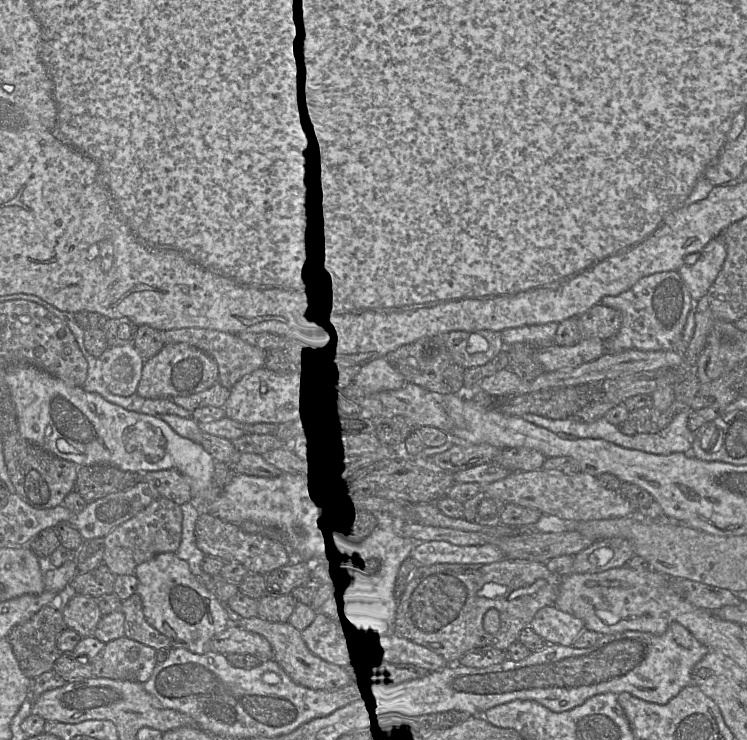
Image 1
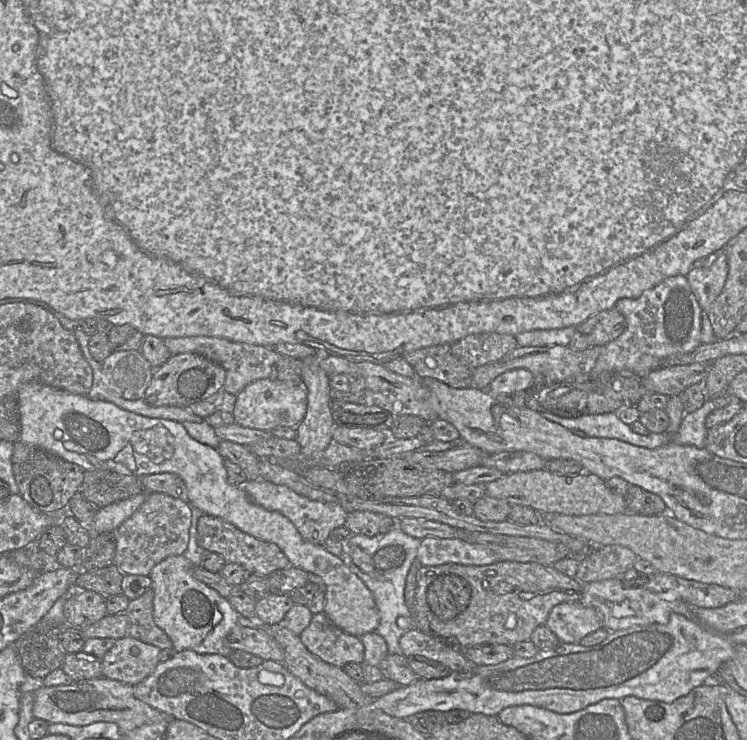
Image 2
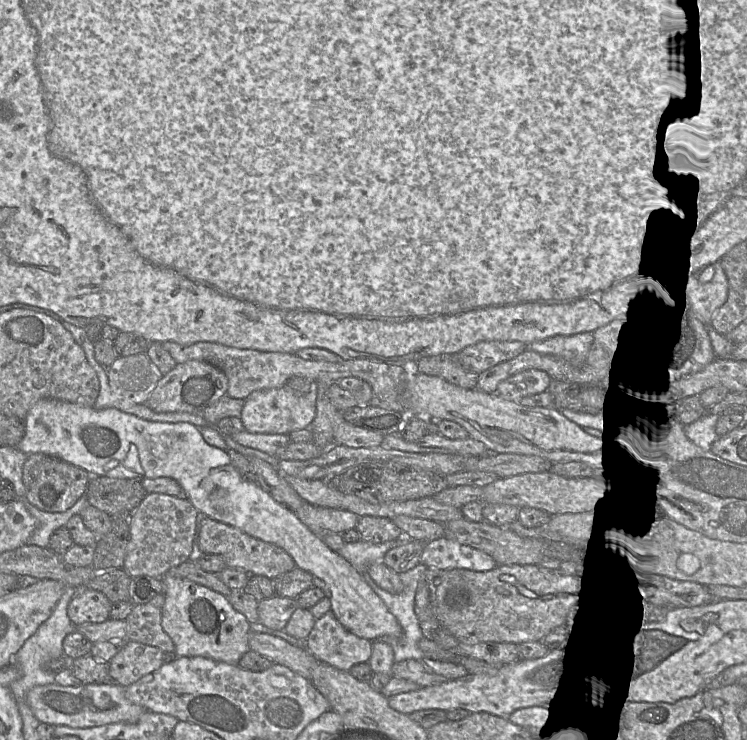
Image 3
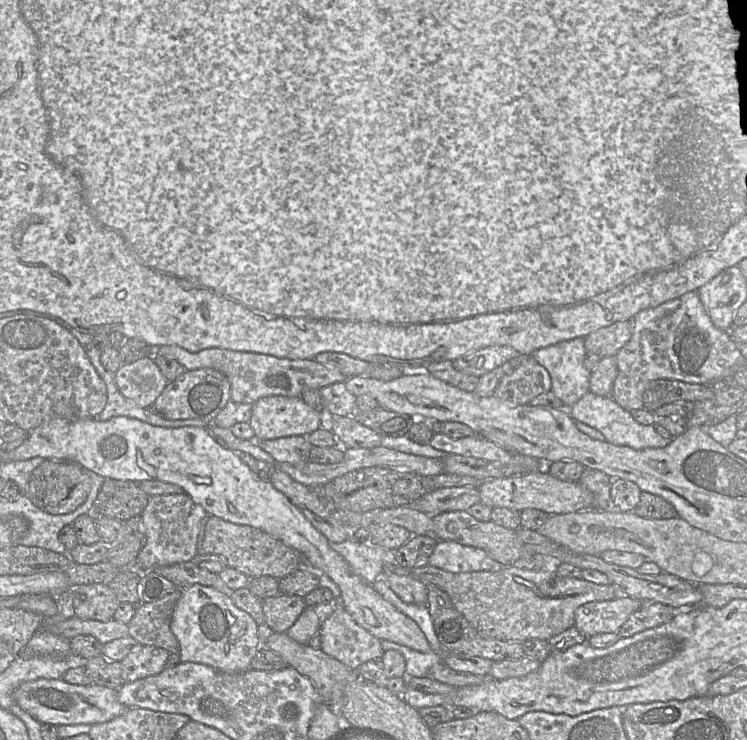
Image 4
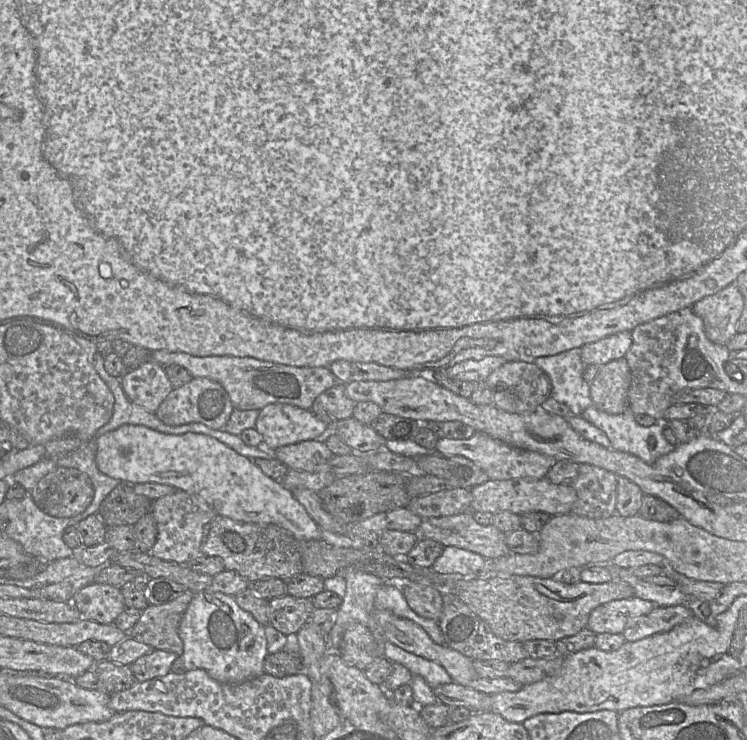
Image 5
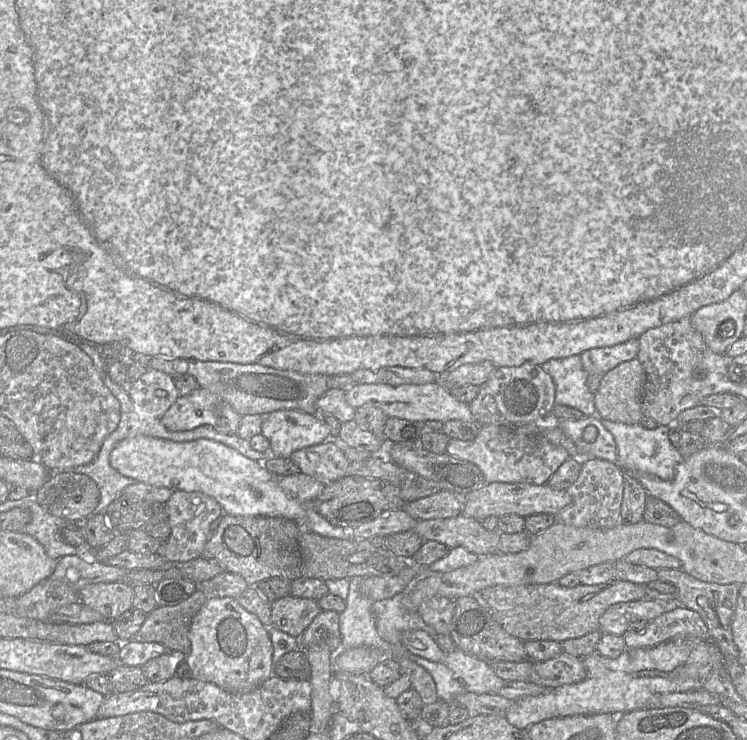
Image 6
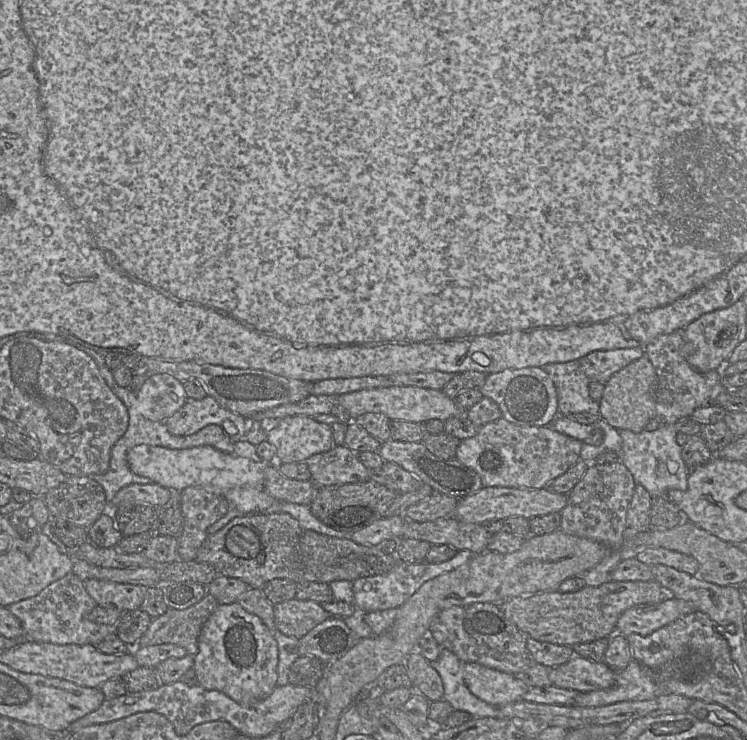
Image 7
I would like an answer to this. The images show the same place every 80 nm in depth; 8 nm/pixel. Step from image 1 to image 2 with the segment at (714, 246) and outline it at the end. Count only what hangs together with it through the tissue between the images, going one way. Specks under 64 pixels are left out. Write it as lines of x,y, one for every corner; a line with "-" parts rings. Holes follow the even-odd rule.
725,249
710,256
709,266
692,268
685,276
704,312
723,290
728,275
728,259

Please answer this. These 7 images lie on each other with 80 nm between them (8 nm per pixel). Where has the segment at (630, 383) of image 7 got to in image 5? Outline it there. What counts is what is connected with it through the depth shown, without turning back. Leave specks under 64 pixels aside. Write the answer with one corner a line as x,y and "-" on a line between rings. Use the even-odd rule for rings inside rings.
624,358
600,366
589,384
593,405
612,415
627,411
630,382
631,372

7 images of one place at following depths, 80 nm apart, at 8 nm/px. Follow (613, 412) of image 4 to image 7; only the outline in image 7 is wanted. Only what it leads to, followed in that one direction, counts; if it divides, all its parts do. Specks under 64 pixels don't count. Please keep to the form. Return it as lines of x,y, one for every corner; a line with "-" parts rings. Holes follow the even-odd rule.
663,424
654,431
633,432
617,429
622,438
621,462
652,497
665,497
672,489
686,490
690,469
682,458
682,447
676,441
675,425

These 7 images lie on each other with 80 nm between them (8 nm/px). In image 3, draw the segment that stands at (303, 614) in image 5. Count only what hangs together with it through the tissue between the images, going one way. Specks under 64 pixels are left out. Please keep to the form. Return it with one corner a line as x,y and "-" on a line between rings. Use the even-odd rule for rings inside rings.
274,595
260,600
257,604
259,622
272,630
283,630
298,607
294,598

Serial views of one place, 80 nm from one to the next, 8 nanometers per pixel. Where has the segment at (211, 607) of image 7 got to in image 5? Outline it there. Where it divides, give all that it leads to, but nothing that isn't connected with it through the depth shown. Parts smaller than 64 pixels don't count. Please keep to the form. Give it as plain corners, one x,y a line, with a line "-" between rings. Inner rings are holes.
186,590
176,599
161,605
148,605
128,637
157,650
165,650
181,656
183,642
179,636
179,624
194,593

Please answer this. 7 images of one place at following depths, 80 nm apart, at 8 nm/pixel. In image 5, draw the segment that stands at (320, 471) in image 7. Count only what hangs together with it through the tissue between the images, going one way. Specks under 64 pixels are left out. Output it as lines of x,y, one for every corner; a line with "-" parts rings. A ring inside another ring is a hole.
305,440
282,446
273,453
274,457
287,465
289,469
307,472
331,470
328,462
334,456
321,440

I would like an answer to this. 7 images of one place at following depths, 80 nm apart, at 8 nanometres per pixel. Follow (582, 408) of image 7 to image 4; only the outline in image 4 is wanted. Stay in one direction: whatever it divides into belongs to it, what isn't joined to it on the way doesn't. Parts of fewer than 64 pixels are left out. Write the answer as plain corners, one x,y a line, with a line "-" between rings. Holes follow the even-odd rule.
583,338
535,350
530,356
549,373
551,390
568,410
589,392
590,372
584,367
587,352

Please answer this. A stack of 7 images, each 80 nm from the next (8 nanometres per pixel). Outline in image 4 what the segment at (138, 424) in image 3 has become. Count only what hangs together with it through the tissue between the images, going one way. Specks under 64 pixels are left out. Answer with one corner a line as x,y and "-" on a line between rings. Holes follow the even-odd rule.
115,416
112,417
106,421
101,421
99,419
93,418
93,419
84,419
84,420
78,420
78,421
69,421
63,418
53,417
49,420
46,420
36,428
34,428
32,431
29,432
28,438
25,440
23,444
21,444
18,448
6,452
4,454
4,460
7,461
22,461
22,460
28,460
35,457
41,457
50,460
66,460
66,461
73,461
77,464
79,464
81,467
91,470
94,473
104,477
104,478
111,478
116,480
129,480
134,482
142,482
146,480
158,480
163,482
172,483
175,485
180,486
183,491
189,495
194,502
197,504
200,504
205,511
210,516
216,516
223,520
240,524
240,525
247,525
254,528
257,528
261,531
264,531
268,533
269,535
273,536
274,538
282,541
285,545
288,547
293,548
296,550
302,557
304,557
310,565
319,573
326,574
329,576
338,586
340,590
340,599
341,604
344,607
344,609
352,616
352,618
355,620
355,622
360,625
362,628
367,630
370,634
375,636
381,641
389,641
394,642
400,645
403,645
405,647
408,647
412,650
418,651
418,652
429,652
431,651
431,647
429,642
427,641
424,633
421,631
419,626
416,624
415,621
413,621
411,618
404,615
402,612
400,612
398,609
396,609
392,604
387,602
381,595
379,595
373,587
366,583
359,575
357,575
352,568
349,566
349,564
344,560
344,558
335,552
331,548
331,543
324,537
310,522
309,520
304,516
304,514
300,511
298,507
296,507
294,504
290,502
290,500
279,490
277,490
273,484
268,480
262,480
260,479
254,472
251,471
251,469
240,460
240,458
235,455
233,450
236,449
230,449
226,445
221,445
217,442
216,439
214,439
206,429
201,427
179,427
179,428
166,428
166,427
159,427
159,426
153,426
151,424
148,424
146,422
143,422
138,419
129,418
125,416

